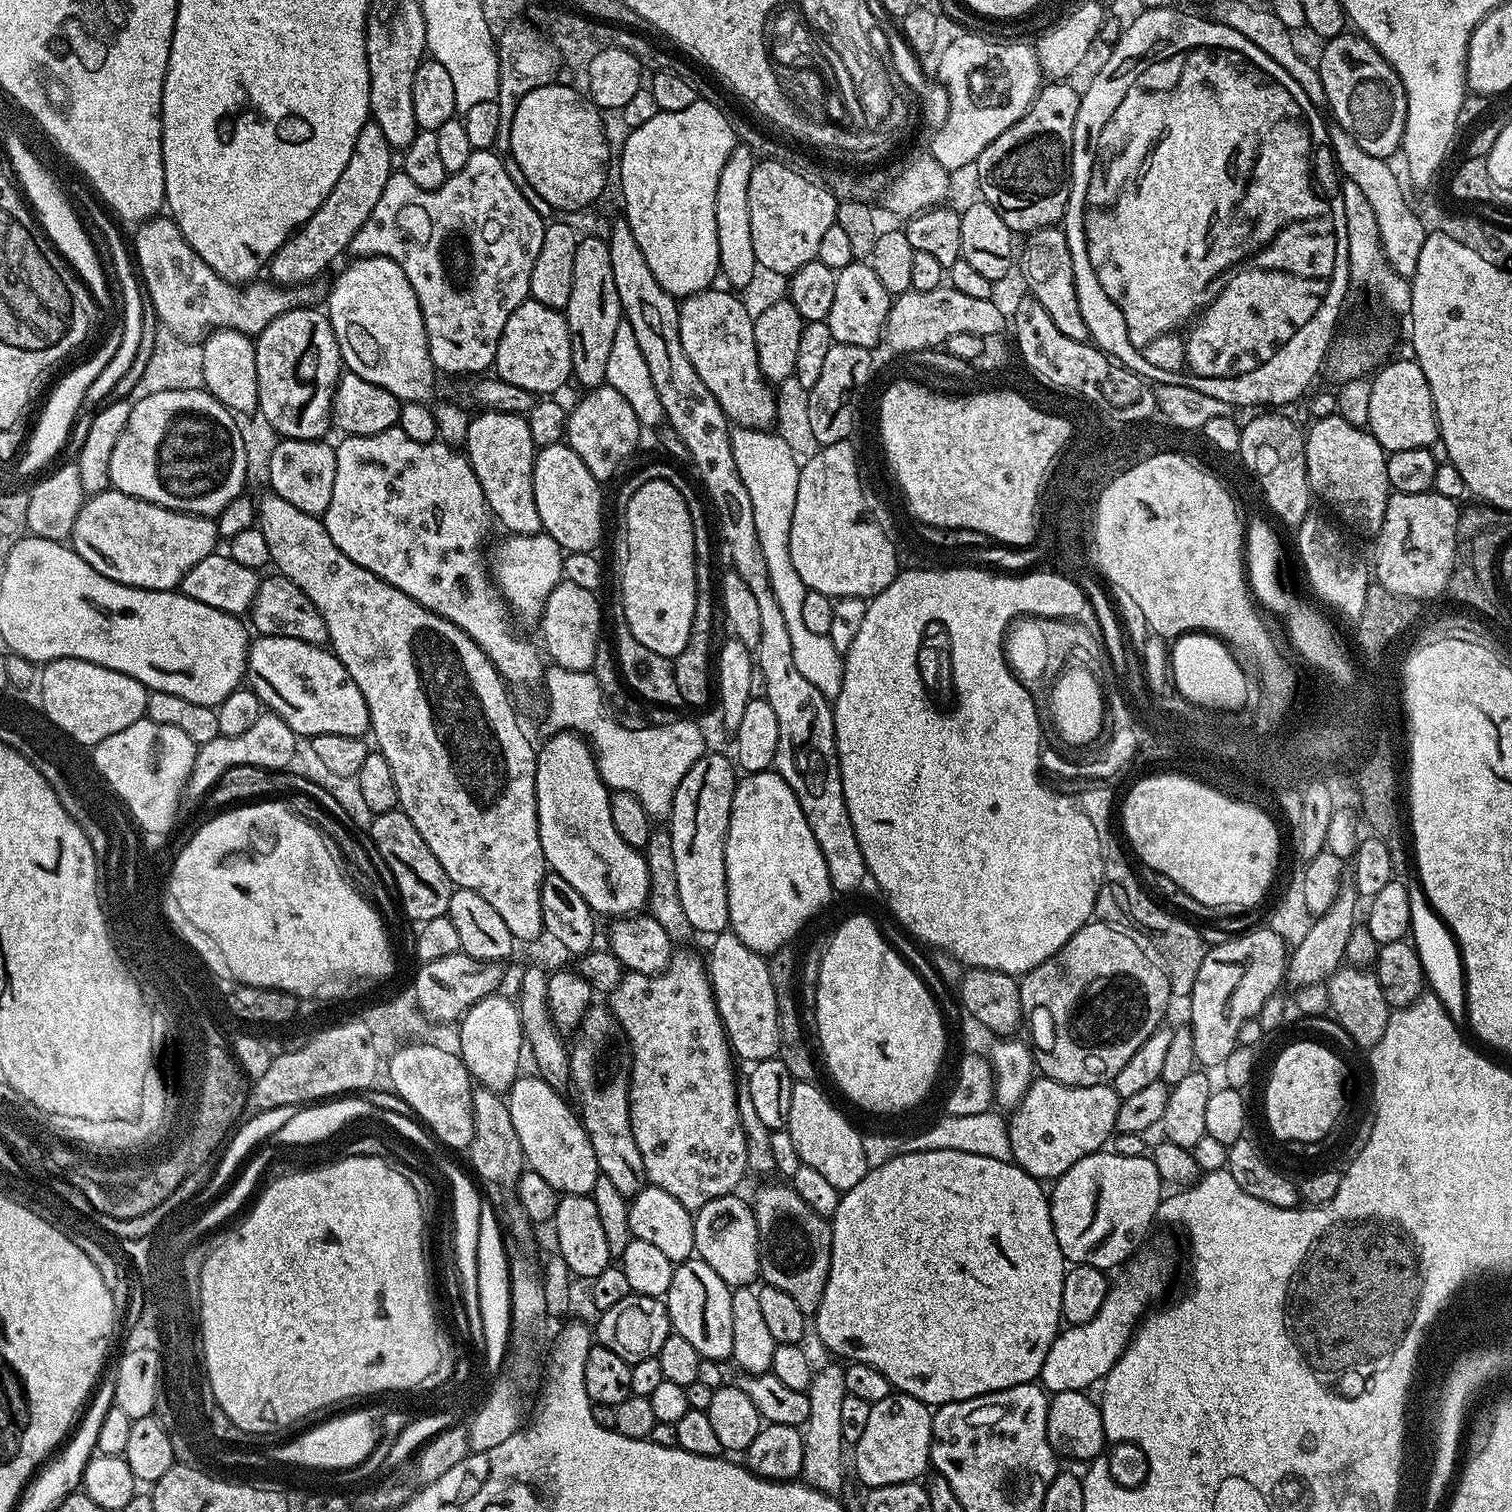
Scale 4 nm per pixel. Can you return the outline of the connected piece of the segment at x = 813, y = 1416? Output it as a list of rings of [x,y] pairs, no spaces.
[[[839,1363],[828,1364],[824,1369],[813,1371],[807,1393],[810,1398],[810,1418],[803,1425],[805,1454],[802,1459],[800,1476],[803,1483],[819,1492],[839,1493],[844,1484],[844,1451],[842,1438],[842,1398],[848,1395],[844,1368]]]

